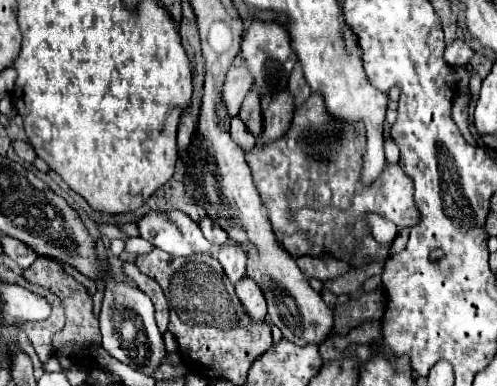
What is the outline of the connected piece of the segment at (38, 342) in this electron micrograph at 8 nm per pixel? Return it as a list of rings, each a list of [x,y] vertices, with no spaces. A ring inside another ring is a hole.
[[[29,285],[29,289],[33,293],[41,293],[43,297],[47,297],[53,305],[53,313],[49,319],[41,321],[41,323],[25,323],[21,329],[27,333],[27,337],[31,339],[37,355],[39,355],[39,361],[41,363],[47,363],[49,357],[55,355],[55,349],[53,349],[53,335],[57,331],[61,331],[65,327],[65,315],[63,315],[63,303],[61,299],[51,293],[49,289],[43,289],[41,285]]]

